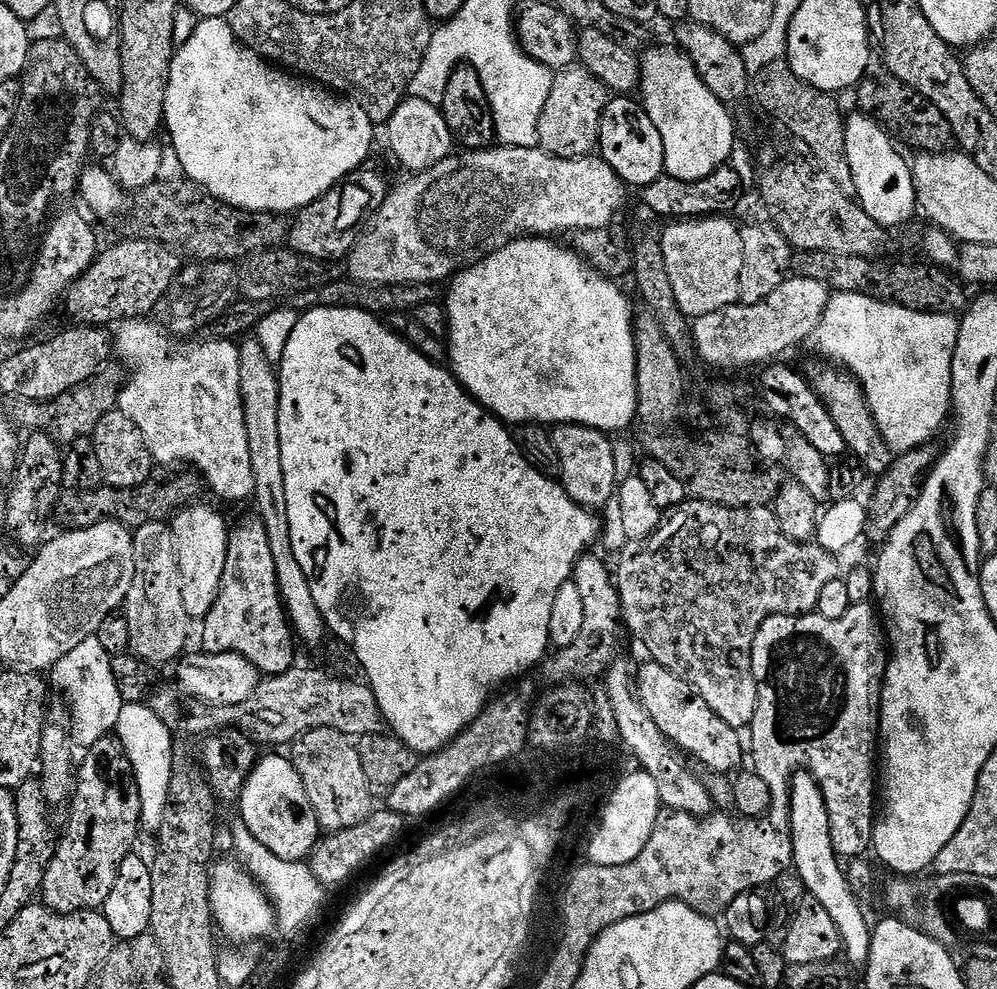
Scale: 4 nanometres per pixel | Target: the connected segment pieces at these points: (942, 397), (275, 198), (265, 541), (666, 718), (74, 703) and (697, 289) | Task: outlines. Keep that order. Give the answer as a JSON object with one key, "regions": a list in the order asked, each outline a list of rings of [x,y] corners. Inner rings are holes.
{"regions":[[[[840,292],[831,297],[814,342],[834,359],[831,361],[846,367],[859,380],[883,440],[899,454],[925,447],[951,415],[953,360],[959,333],[960,323],[956,316],[907,310],[891,301],[872,300],[857,292]]],[[[218,16],[201,19],[196,25],[194,34],[190,34],[190,42],[179,45],[175,49],[170,66],[170,82],[166,90],[166,106],[164,107],[164,125],[170,139],[170,147],[178,150],[178,159],[184,167],[184,175],[193,184],[199,184],[209,196],[218,198],[222,203],[232,208],[241,208],[244,212],[275,212],[277,214],[295,214],[307,204],[327,194],[345,178],[351,177],[352,172],[368,156],[372,148],[372,120],[362,110],[359,104],[351,98],[340,94],[329,94],[323,87],[309,86],[299,79],[293,78],[287,71],[270,66],[269,61],[253,52],[251,48],[243,47],[237,40],[231,23]]],[[[251,515],[242,517],[236,525],[233,523],[228,533],[228,553],[220,593],[202,620],[203,647],[209,652],[237,652],[254,662],[265,677],[277,676],[297,663],[297,641],[284,599],[280,596],[274,550],[266,526],[259,515]]],[[[647,662],[635,673],[635,687],[639,693],[644,709],[654,718],[654,722],[662,734],[672,741],[681,753],[693,756],[700,764],[705,764],[712,772],[735,773],[741,767],[744,756],[746,760],[746,744],[740,741],[741,733],[732,728],[678,674],[666,670],[660,664]]],[[[98,636],[86,639],[81,645],[70,650],[65,657],[60,658],[50,670],[51,683],[68,694],[73,716],[73,725],[70,726],[72,736],[75,743],[77,740],[82,748],[92,747],[95,742],[111,735],[125,706],[112,664],[112,654],[109,654],[100,639]]],[[[693,218],[669,223],[664,237],[659,237],[662,253],[666,258],[667,273],[670,274],[671,289],[682,314],[689,318],[714,314],[732,305],[740,304],[739,278],[743,262],[743,234],[732,218]]]]}

